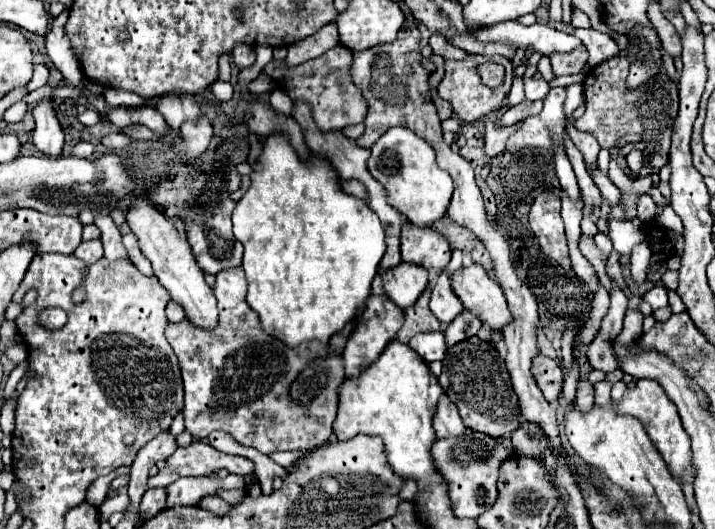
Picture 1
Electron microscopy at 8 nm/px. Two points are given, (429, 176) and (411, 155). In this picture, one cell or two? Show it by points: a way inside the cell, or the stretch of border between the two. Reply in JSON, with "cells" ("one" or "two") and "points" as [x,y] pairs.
{"cells":"one","points":[[422,165]]}

